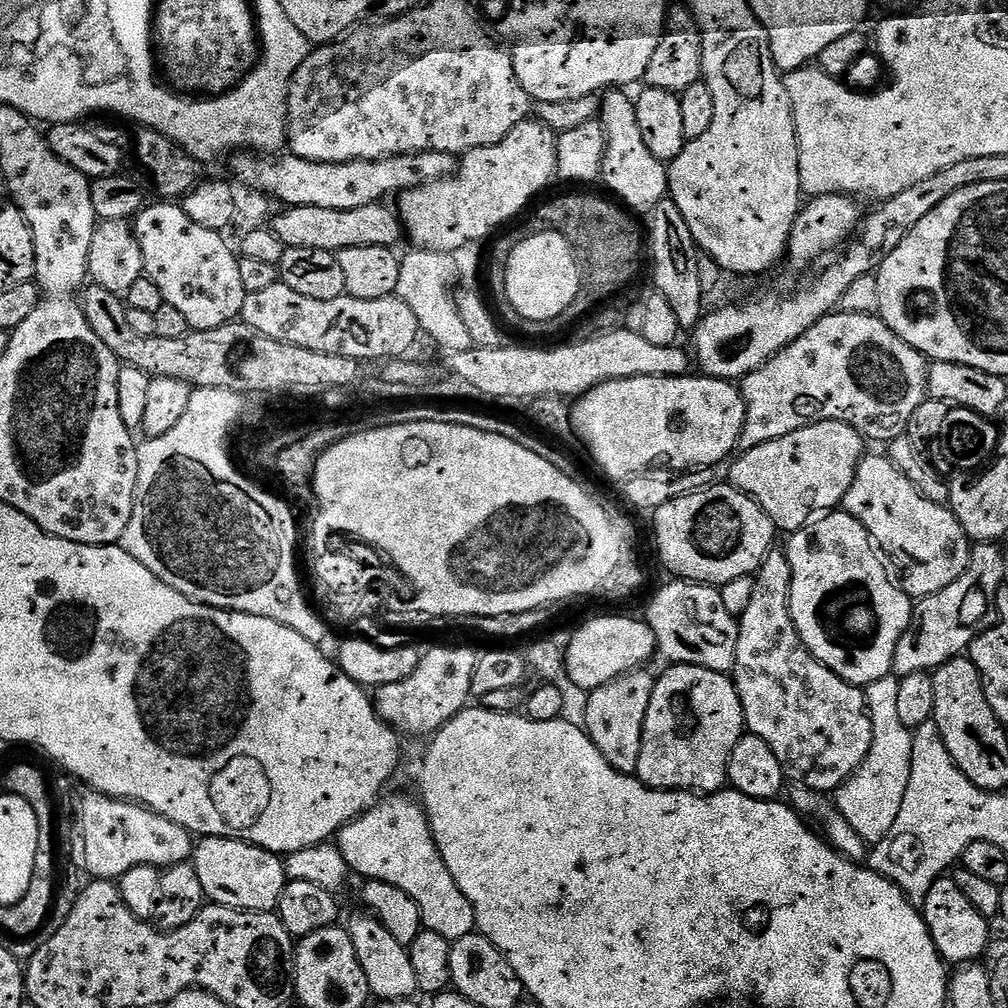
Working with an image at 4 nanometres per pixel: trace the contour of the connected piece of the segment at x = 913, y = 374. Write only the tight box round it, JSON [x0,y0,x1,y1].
[738,310,928,452]

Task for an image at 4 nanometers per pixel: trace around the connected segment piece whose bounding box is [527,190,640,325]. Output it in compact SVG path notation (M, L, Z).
M592 190L572 191L576 192L568 192L565 196L556 196L553 200L546 201L529 218L527 229L529 233L561 232L573 249L578 250L586 265L586 275L583 277L580 292L560 316L561 325L582 319L599 300L614 295L623 284L630 283L640 268L640 228L627 216L629 213L607 195L595 196L588 192Z

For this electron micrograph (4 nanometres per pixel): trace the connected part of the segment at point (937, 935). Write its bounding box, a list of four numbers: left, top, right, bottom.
[922,878,990,966]

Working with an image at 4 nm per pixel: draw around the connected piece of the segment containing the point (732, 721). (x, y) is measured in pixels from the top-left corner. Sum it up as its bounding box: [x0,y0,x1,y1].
[635,664,745,794]

